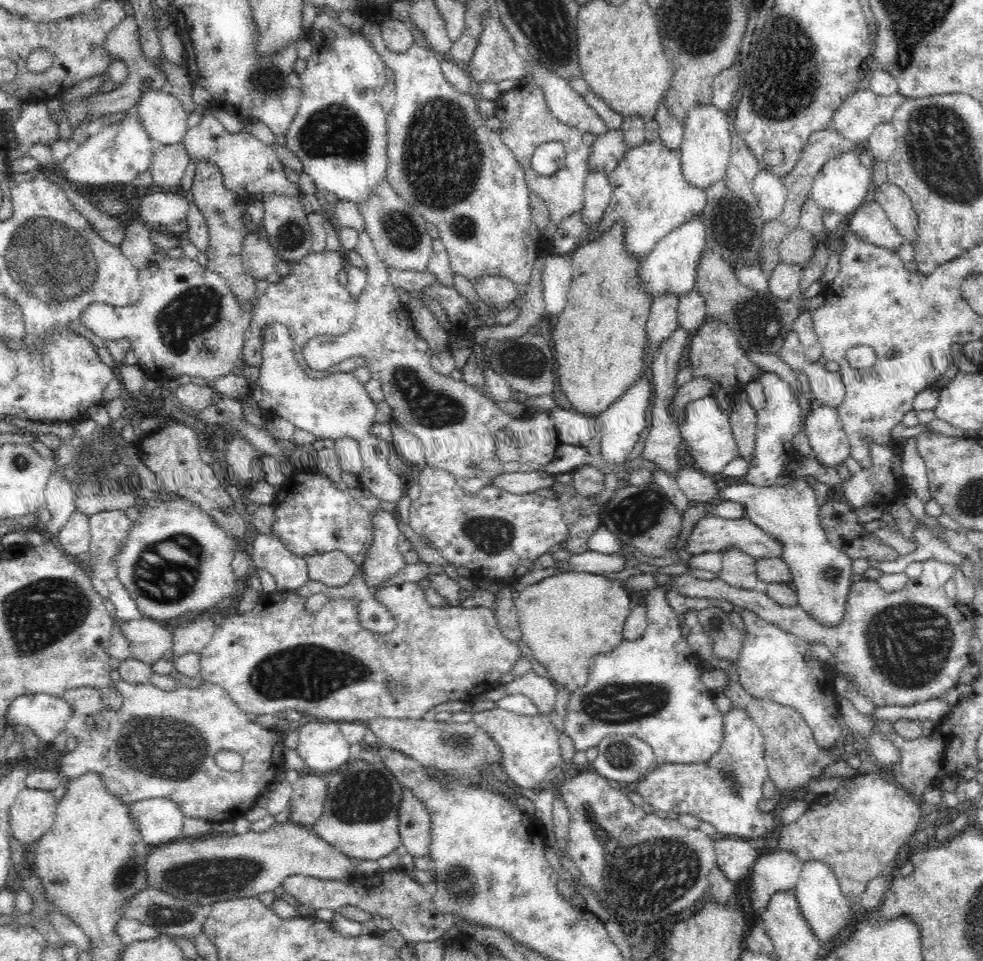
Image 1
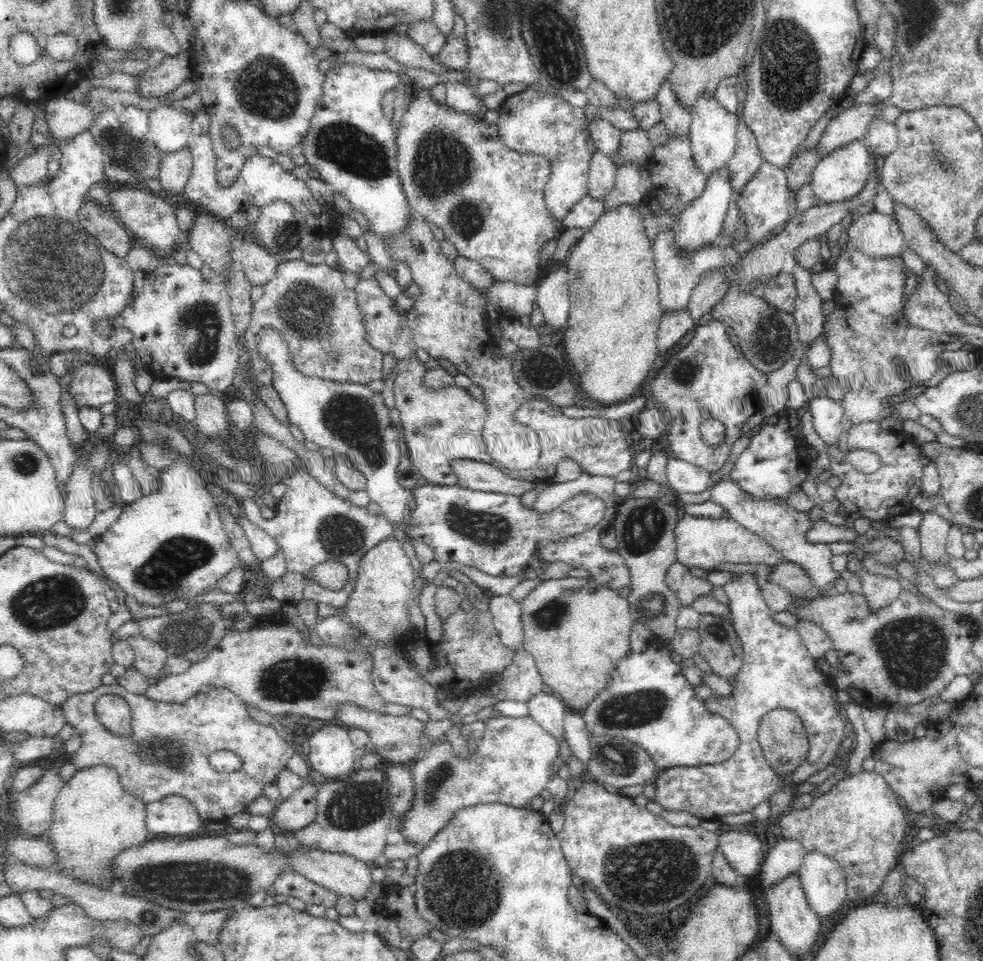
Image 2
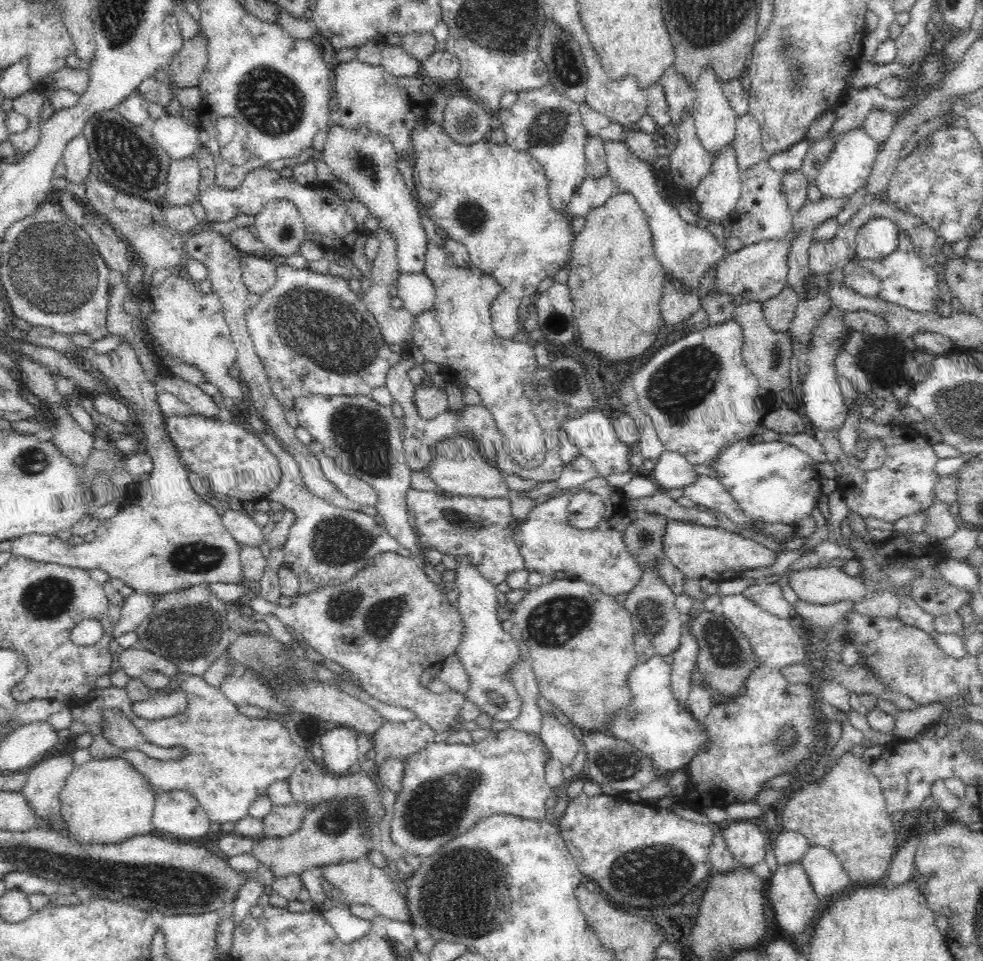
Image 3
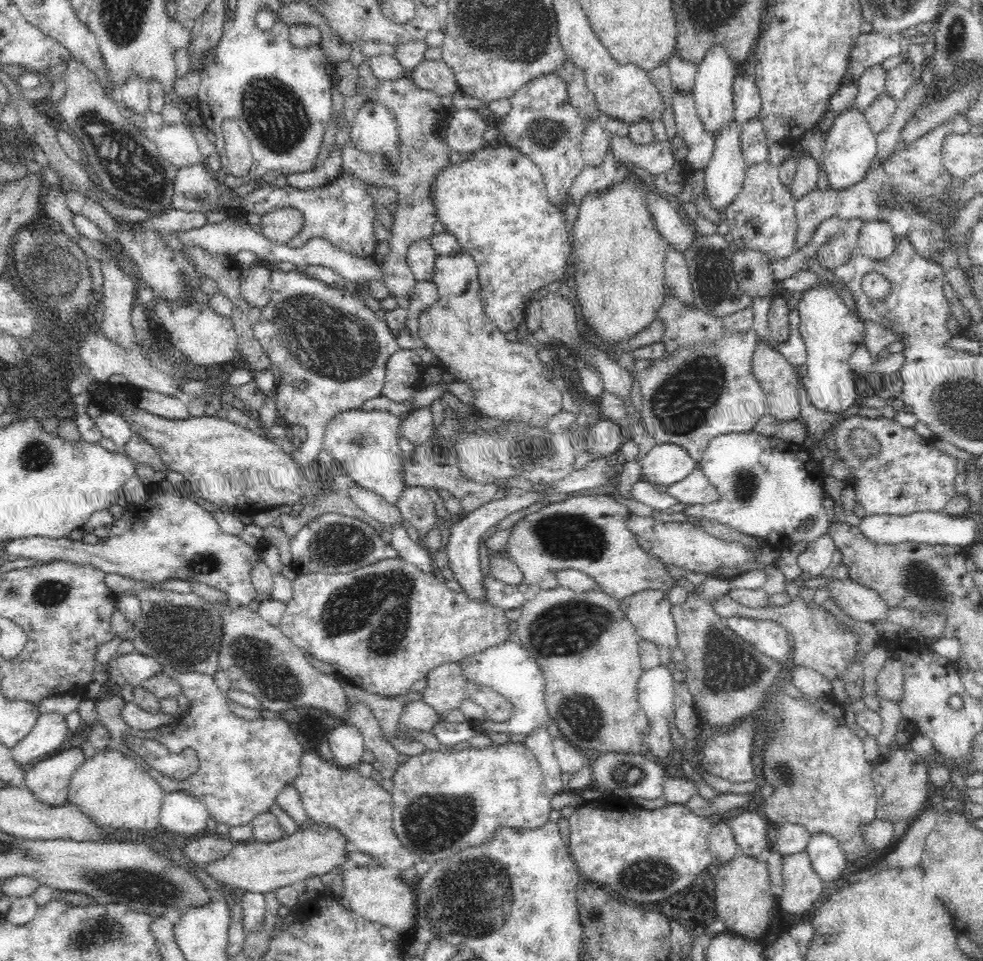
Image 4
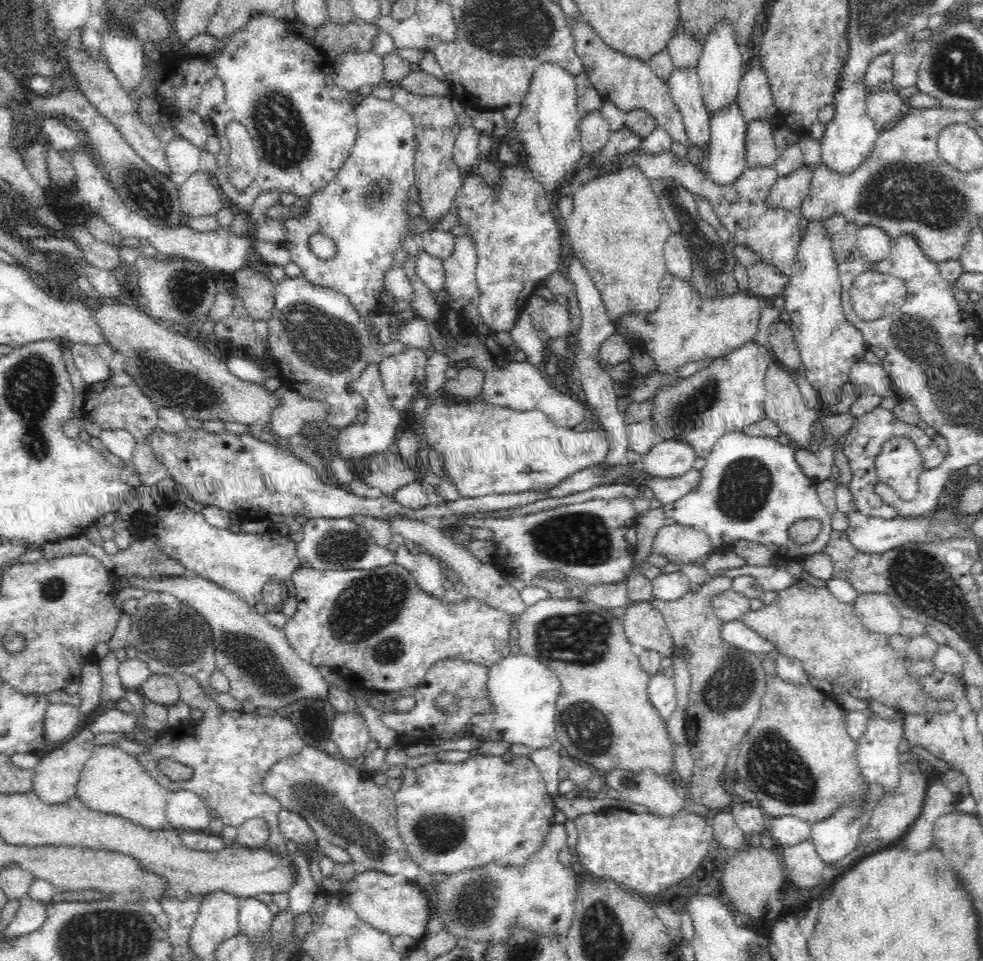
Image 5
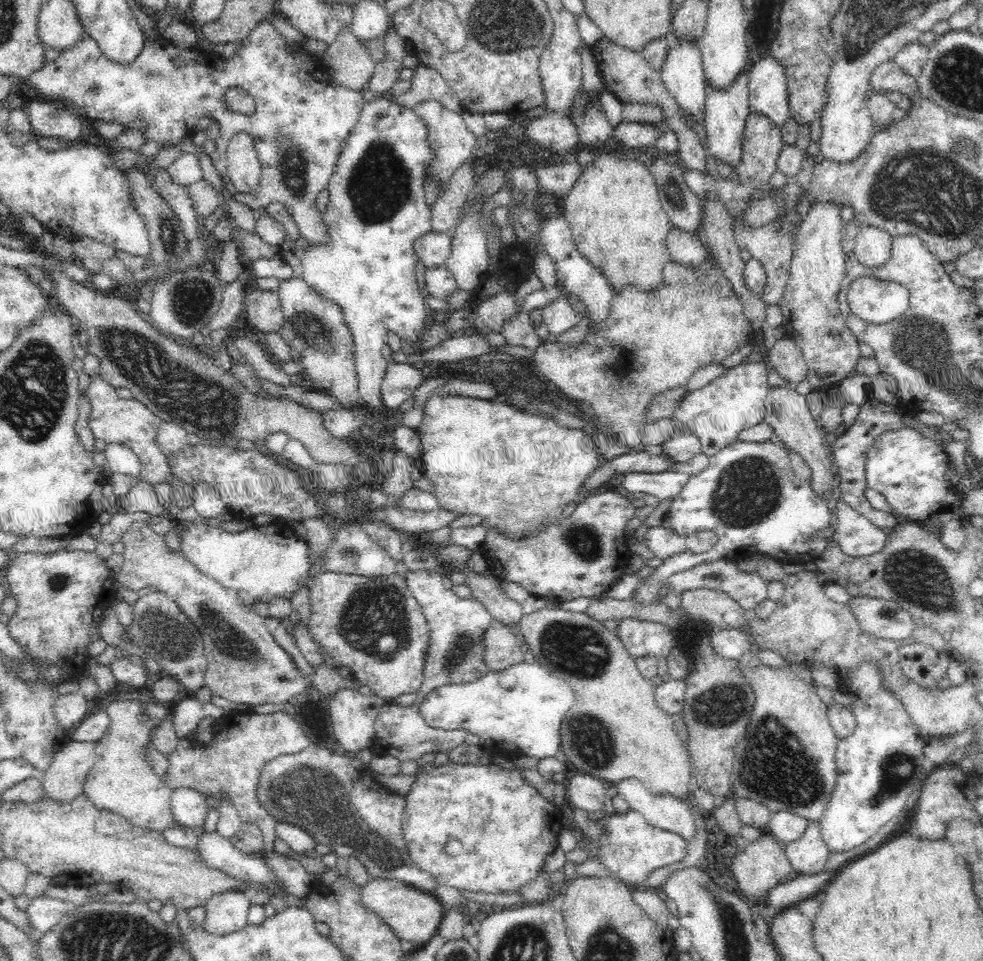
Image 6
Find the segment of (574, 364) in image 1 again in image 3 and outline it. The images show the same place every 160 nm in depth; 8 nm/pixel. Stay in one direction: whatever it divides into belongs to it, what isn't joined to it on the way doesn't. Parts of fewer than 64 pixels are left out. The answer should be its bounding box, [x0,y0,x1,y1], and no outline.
[566,192,666,364]

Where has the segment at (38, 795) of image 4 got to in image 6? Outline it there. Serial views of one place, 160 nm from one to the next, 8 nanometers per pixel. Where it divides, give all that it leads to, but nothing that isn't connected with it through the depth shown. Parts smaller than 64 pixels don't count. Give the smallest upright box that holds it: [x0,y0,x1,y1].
[40,741,95,803]

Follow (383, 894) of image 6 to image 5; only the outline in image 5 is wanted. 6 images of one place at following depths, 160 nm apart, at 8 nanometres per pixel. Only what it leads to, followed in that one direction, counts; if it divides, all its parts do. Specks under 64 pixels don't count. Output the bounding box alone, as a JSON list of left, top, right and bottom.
[343,870,432,938]

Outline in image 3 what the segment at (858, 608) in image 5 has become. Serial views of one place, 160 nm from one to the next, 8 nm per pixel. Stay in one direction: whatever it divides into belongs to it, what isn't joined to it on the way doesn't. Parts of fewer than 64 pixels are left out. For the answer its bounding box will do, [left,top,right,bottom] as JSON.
[789,565,868,604]

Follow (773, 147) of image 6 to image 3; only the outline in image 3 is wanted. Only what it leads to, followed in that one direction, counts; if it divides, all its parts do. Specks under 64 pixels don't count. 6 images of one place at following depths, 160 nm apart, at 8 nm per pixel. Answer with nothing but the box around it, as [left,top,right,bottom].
[732,112,769,174]

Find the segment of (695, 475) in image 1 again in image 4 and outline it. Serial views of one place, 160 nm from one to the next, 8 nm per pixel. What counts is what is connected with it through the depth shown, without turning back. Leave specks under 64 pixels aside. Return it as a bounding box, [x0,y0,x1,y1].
[641,444,696,487]

